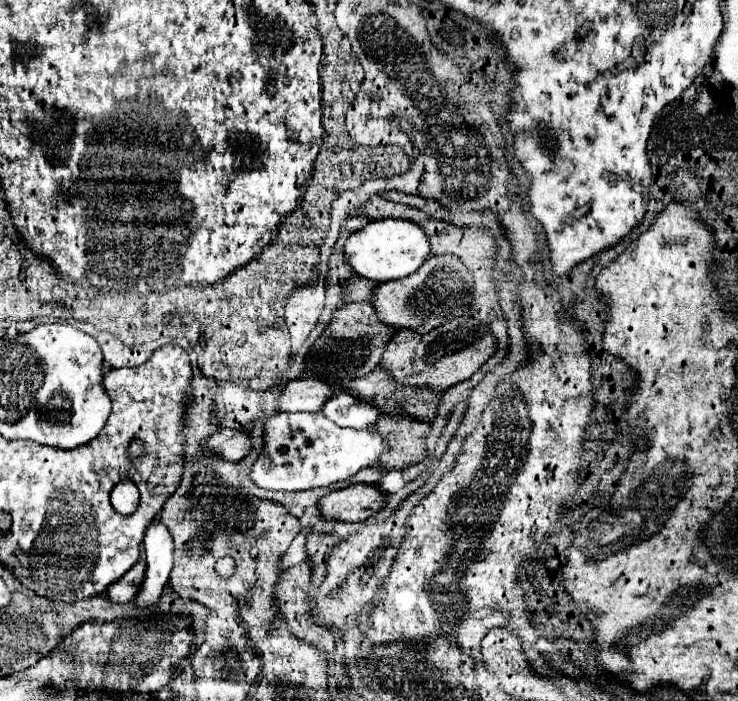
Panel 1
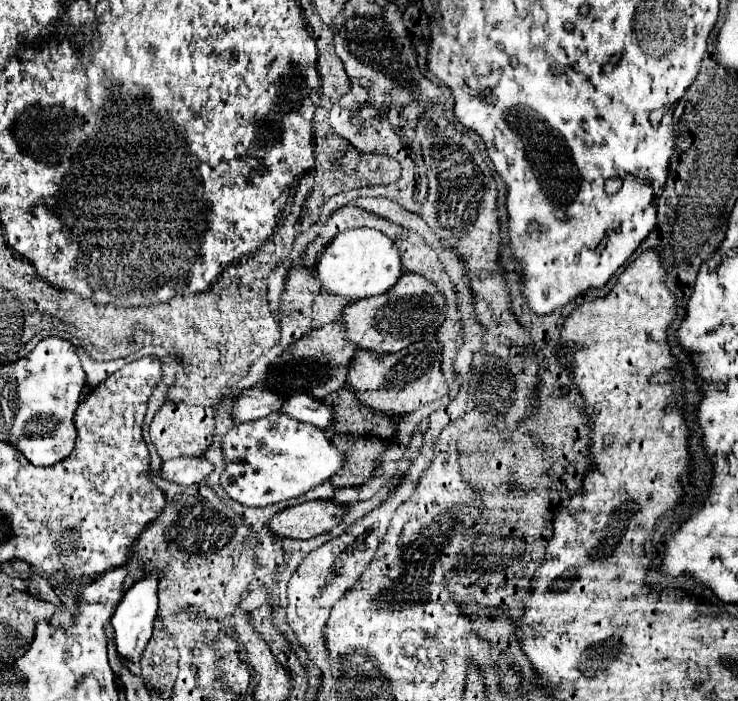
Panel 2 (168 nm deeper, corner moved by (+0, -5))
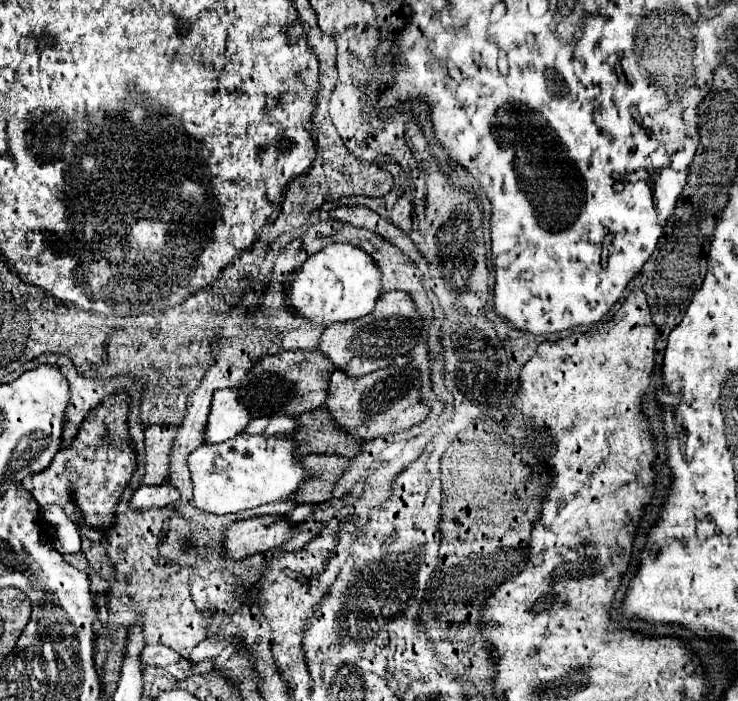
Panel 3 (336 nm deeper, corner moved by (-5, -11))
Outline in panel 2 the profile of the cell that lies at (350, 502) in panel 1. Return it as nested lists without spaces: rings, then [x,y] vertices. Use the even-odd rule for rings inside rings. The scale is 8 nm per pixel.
[[[313,500],[281,510],[271,518],[269,528],[277,536],[303,540],[329,532],[341,522],[343,514],[347,514],[347,508],[343,504],[331,500]]]

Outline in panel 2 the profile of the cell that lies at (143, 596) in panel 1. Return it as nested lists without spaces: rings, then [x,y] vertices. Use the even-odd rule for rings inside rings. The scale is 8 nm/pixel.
[[[155,570],[151,574],[147,574],[147,578],[139,578],[139,582],[135,582],[135,586],[131,586],[121,604],[117,606],[113,618],[111,618],[111,624],[115,628],[115,646],[117,646],[117,654],[127,658],[129,662],[139,662],[141,658],[141,652],[145,650],[149,638],[151,638],[151,632],[153,632],[153,622],[157,618],[157,606],[159,606],[159,600],[157,600],[157,586],[159,586],[159,574],[155,574]]]

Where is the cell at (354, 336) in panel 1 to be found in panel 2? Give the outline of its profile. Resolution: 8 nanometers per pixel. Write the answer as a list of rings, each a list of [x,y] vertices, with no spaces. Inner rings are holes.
[[[339,320],[325,324],[323,328],[315,328],[309,334],[305,334],[305,338],[291,344],[289,350],[273,362],[269,378],[265,380],[265,388],[283,396],[301,392],[321,400],[347,384],[347,366],[357,350],[357,346],[351,346],[351,342],[343,338],[343,326],[339,326]]]

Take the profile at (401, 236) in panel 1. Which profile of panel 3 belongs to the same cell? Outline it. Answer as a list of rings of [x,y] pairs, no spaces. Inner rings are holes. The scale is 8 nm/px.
[[[328,244],[294,272],[294,278],[284,284],[282,292],[288,300],[288,310],[312,324],[350,322],[366,316],[376,306],[382,294],[380,270],[364,250],[352,244]]]

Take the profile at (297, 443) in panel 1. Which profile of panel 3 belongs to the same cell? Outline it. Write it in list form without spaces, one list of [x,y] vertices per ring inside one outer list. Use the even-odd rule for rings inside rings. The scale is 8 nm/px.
[[[236,436],[220,444],[198,446],[188,458],[188,470],[192,478],[194,508],[212,514],[232,514],[262,504],[288,500],[296,488],[308,478],[294,456],[296,444],[280,436]]]

